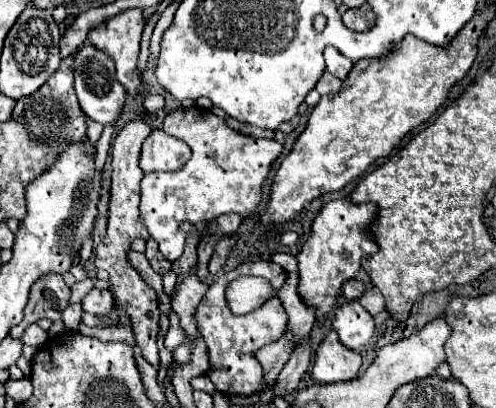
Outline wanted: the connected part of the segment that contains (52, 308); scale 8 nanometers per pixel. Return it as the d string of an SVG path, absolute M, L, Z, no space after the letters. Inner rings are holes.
M50 273L48 277L40 277L36 285L30 289L30 299L24 307L24 319L18 325L20 331L24 331L28 325L36 323L42 317L52 319L52 333L58 335L64 331L64 323L60 319L60 313L68 307L70 287L58 273Z

